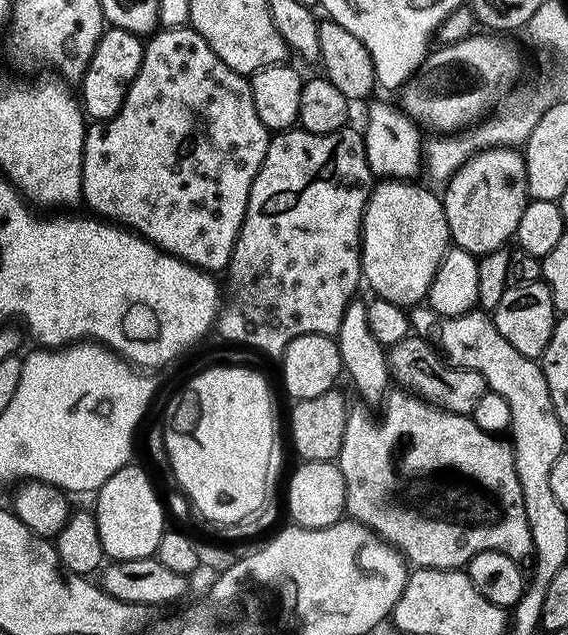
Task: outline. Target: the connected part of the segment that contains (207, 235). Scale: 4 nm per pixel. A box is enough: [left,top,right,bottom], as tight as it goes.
[81,26,271,272]

